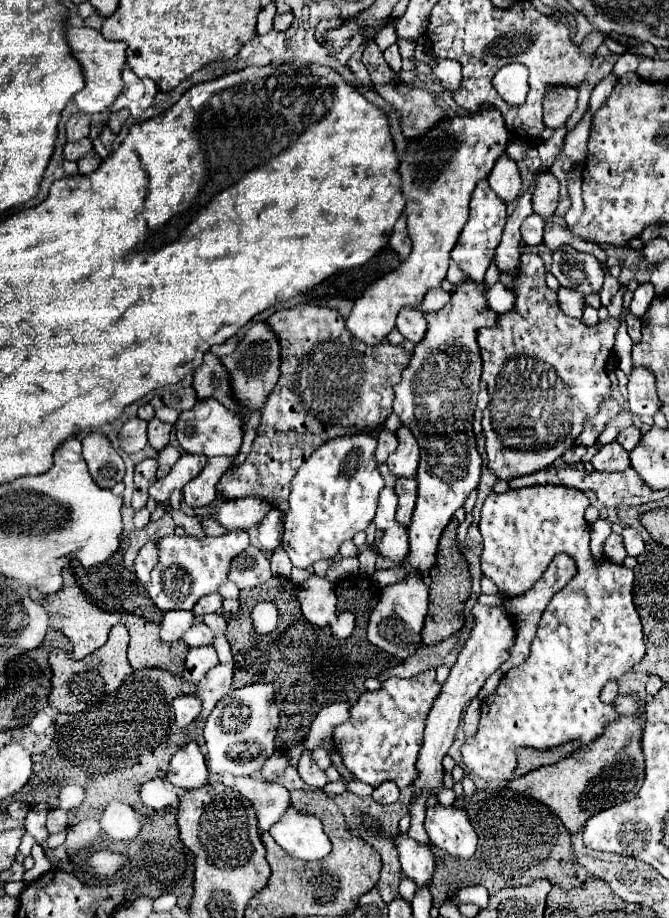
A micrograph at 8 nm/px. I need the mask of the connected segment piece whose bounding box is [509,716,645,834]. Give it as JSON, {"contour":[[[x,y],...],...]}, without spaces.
{"contour":[[[623,716],[621,720],[609,724],[609,728],[605,728],[605,732],[593,744],[579,748],[573,752],[573,756],[511,780],[509,790],[523,792],[525,796],[551,808],[561,818],[565,828],[569,828],[571,834],[577,834],[589,816],[613,804],[631,800],[639,792],[645,776],[639,742],[641,724],[633,716]]]}

